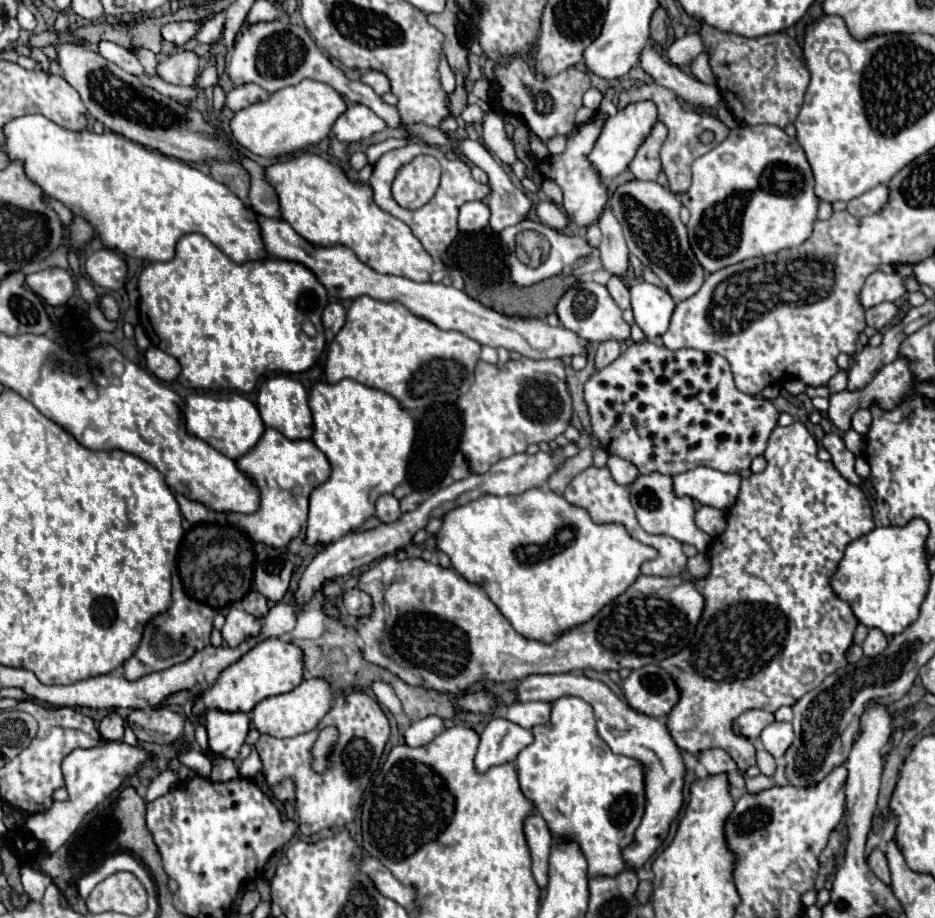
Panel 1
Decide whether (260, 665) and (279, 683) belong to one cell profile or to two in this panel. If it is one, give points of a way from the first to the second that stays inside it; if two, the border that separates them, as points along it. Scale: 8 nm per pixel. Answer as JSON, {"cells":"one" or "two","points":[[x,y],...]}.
{"cells":"one","points":[[271,672]]}

